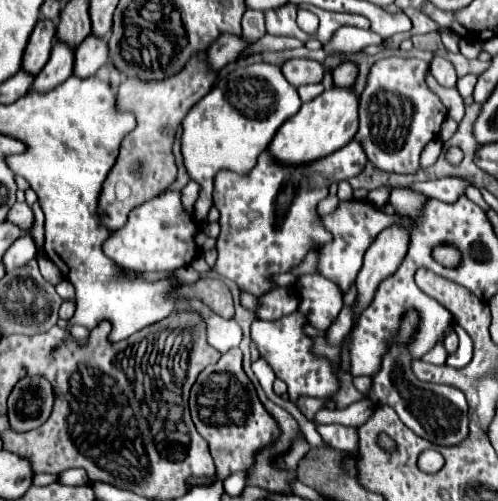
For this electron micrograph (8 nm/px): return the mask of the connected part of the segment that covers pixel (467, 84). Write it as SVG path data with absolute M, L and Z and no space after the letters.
M465 75L465 77L461 77L461 79L457 81L457 91L459 91L459 95L461 95L463 99L471 97L475 83L477 83L477 75Z

